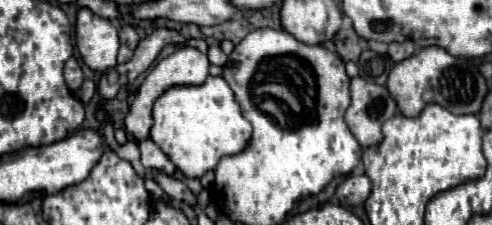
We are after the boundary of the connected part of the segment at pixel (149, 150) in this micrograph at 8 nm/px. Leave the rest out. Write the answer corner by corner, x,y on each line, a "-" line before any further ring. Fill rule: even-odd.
150,138
142,140
138,146
140,146
140,154
142,154
142,164
146,168
156,168
168,176
172,176
176,172
176,166
168,160
168,156

